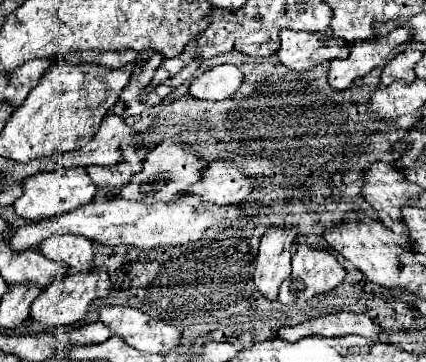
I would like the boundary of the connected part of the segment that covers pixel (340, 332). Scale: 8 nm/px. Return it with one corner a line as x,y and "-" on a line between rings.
338,312
338,314
326,314
320,318
306,320
296,326
284,326
278,330
278,336
288,342
298,342
306,336
328,336
328,338
340,338
348,334
358,334
368,338
370,342
378,342
380,336
380,324
366,316
366,314
354,314
354,312

